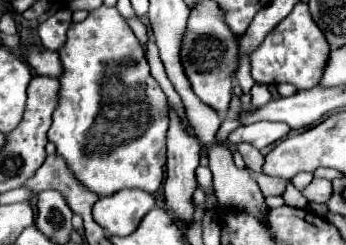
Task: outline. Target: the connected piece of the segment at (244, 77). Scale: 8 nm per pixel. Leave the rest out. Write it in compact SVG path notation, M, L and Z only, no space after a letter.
M244 56L240 60L240 68L236 72L236 80L238 80L238 84L240 84L240 88L242 88L244 94L250 94L250 88L254 86L254 80L252 80L248 68L250 68L250 62L248 62L248 56Z

